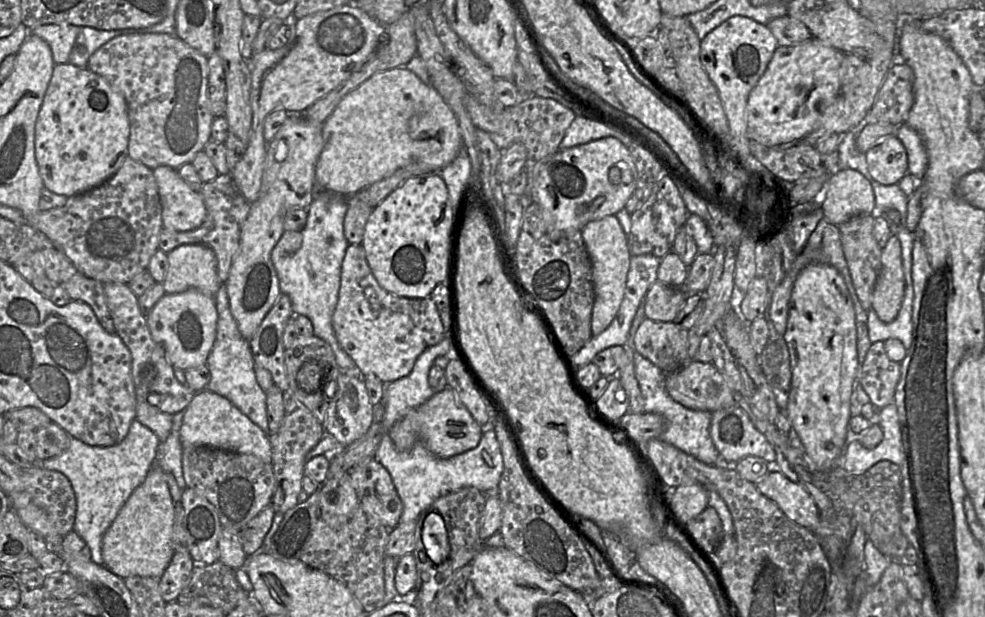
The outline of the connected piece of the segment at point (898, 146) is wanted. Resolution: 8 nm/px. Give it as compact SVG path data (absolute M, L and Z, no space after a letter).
M896 134L877 142L865 156L871 176L883 185L897 184L909 172L907 151Z

